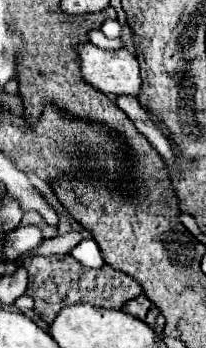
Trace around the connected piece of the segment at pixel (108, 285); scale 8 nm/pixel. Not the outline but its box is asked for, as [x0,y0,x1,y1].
[21,255,143,323]

